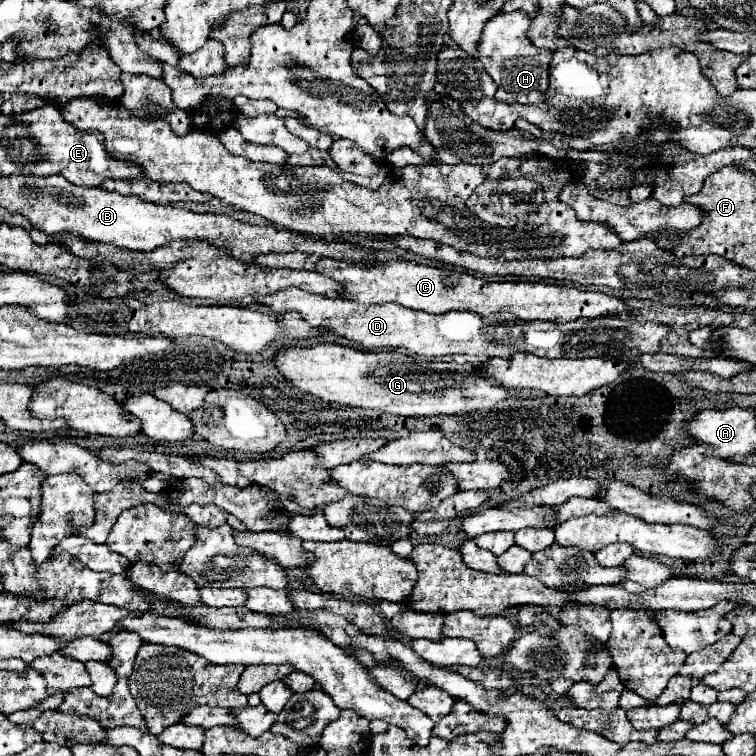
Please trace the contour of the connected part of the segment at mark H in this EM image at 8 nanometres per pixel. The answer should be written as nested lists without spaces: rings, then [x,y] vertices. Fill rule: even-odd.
[[[510,12],[510,14],[496,14],[490,18],[482,30],[482,36],[478,40],[478,50],[474,52],[474,58],[480,60],[490,74],[490,78],[496,82],[496,100],[502,102],[520,102],[520,104],[540,104],[546,88],[548,88],[548,62],[552,58],[552,52],[540,50],[530,44],[526,38],[526,30],[530,26],[530,18],[524,12]]]

